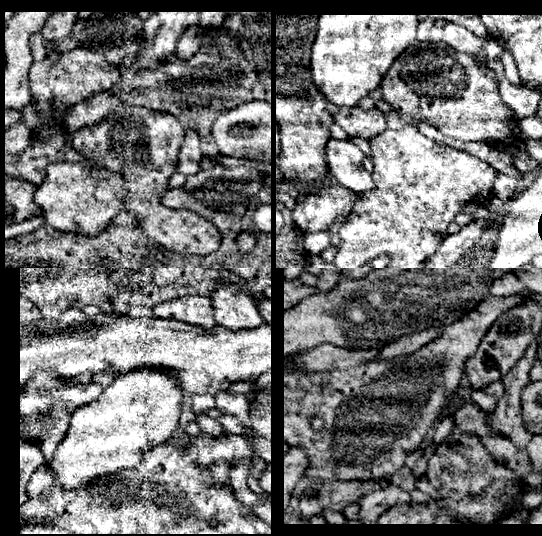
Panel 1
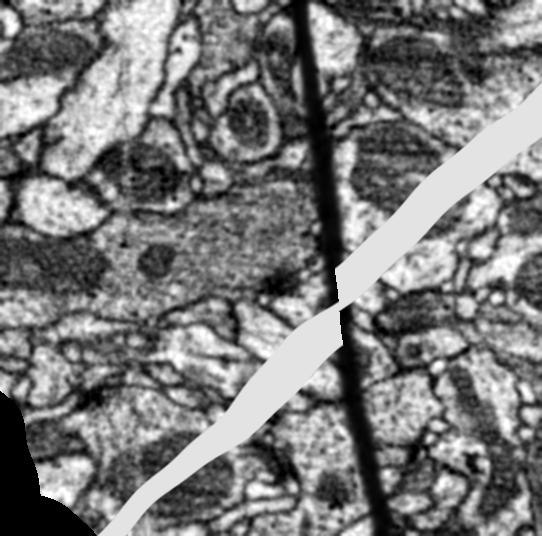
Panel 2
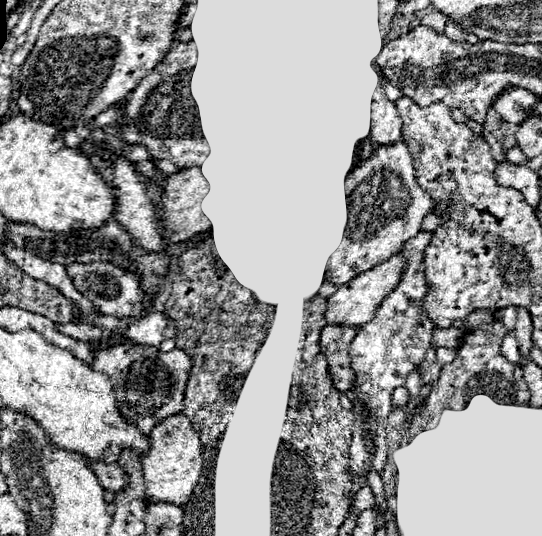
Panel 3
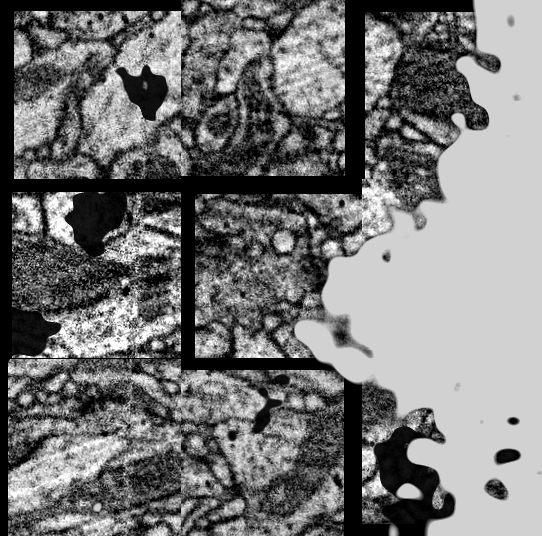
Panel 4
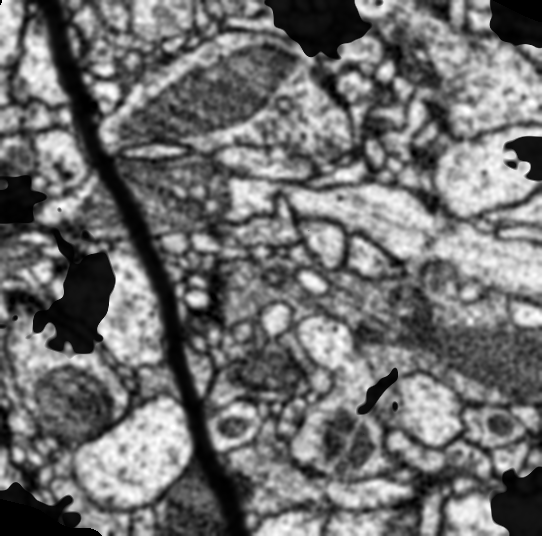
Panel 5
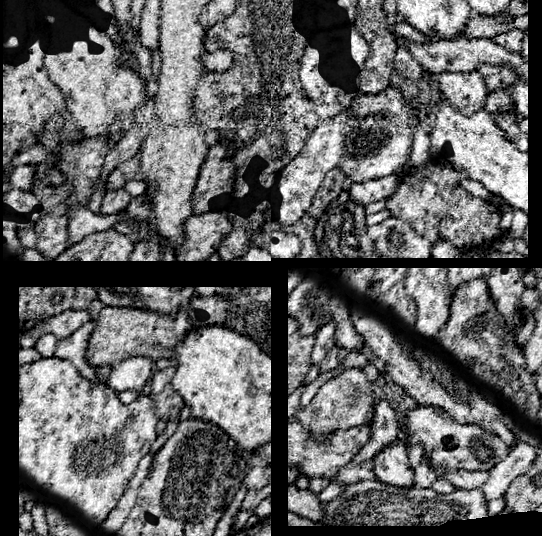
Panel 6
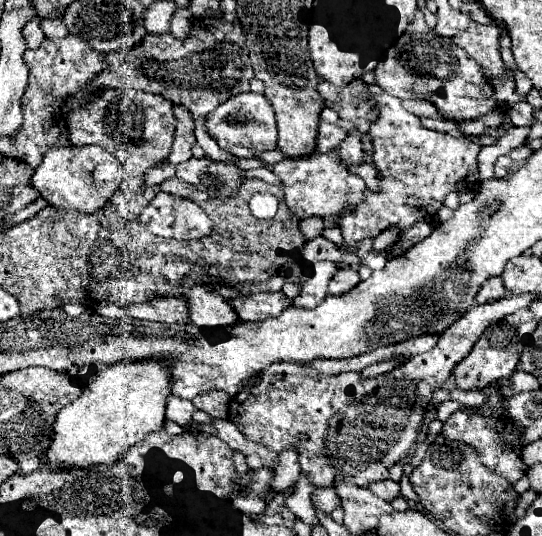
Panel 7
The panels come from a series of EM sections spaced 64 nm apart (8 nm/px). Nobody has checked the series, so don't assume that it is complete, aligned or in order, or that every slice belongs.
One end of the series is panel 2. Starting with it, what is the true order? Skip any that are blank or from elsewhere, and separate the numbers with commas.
2, 3, 4, 6, 5, 1, 7

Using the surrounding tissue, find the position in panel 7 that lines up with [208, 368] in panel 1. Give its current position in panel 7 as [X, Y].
[188, 371]

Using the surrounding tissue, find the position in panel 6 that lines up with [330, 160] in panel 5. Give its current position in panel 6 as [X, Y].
[130, 244]

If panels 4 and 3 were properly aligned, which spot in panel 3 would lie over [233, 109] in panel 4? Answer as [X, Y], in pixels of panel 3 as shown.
[82, 269]

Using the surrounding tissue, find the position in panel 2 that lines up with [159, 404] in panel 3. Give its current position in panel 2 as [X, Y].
[121, 183]

